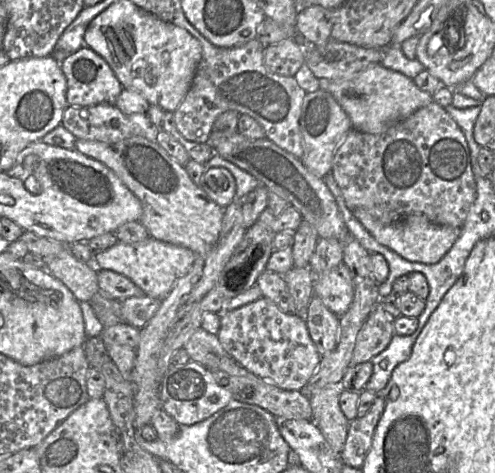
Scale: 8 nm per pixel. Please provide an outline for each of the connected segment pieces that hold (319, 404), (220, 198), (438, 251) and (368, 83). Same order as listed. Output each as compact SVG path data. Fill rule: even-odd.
M327 385L312 391L309 397L313 421L333 451L340 456L344 449L350 424L339 405L341 391L340 385Z
M210 167L202 176L201 188L219 206L225 208L236 195L236 182L224 167Z
M354 209L352 213L378 243L411 262L437 263L450 250L462 230L462 227L436 224L421 214L411 214L396 223L386 225L363 209Z
M381 63L346 79L318 79L318 87L334 97L349 117L352 128L370 134L383 134L419 108L434 102L433 95L420 90L413 79L385 68Z

